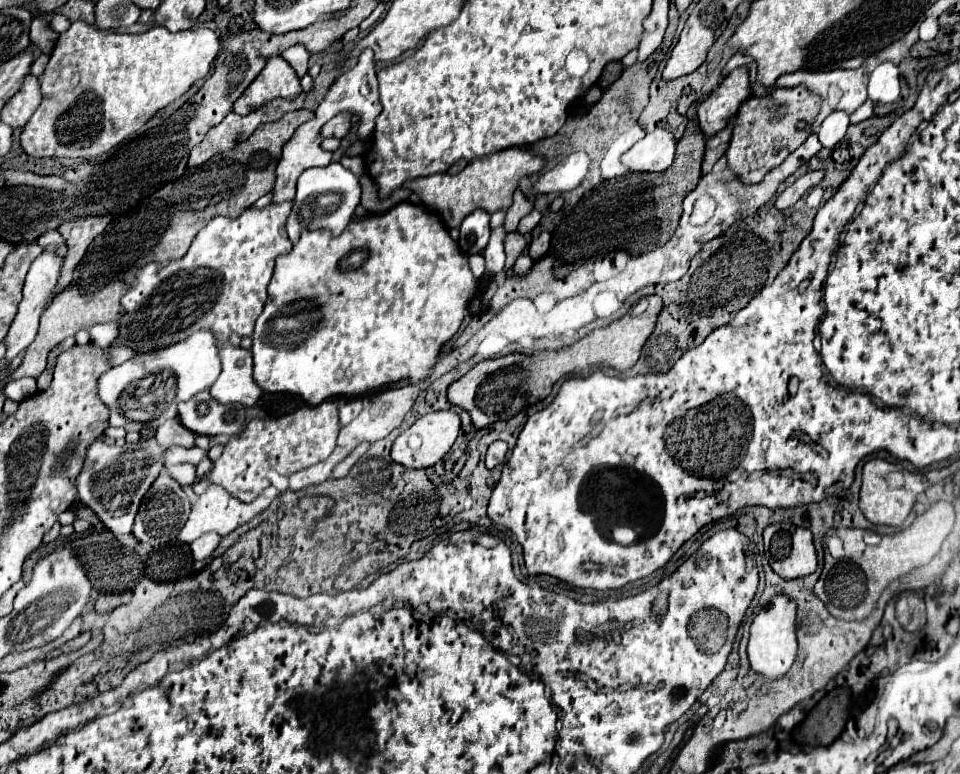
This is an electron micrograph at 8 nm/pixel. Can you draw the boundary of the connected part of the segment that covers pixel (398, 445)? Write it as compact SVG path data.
M455 411L427 413L395 439L391 457L405 467L431 467L439 459L443 459L443 455L447 455L447 451L453 447L459 431L461 431L461 417Z

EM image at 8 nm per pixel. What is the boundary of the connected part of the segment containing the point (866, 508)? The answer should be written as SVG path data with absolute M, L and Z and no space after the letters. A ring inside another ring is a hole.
M869 459L865 463L865 467L863 467L863 485L861 485L859 509L875 525L901 525L907 519L907 515L911 513L917 495L927 489L927 483L925 481L927 481L925 475L911 473L911 471L903 469L901 465L897 465L897 463L889 463L885 459ZM897 471L901 471L905 475L905 485L901 489L895 489L893 491L887 485L887 475L889 473L897 473Z

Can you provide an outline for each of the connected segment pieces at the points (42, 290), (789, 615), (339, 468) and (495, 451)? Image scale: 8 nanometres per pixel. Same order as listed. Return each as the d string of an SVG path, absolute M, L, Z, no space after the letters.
M49 245L49 247L45 247L43 253L31 263L31 269L29 269L29 273L27 273L25 287L23 287L23 301L19 303L19 311L17 311L17 315L15 315L13 323L11 323L11 329L9 329L7 337L5 337L5 345L7 345L7 355L5 355L5 359L7 359L7 363L9 363L13 357L17 357L21 351L25 351L25 349L33 343L33 339L35 339L35 335L37 335L39 317L41 317L43 311L47 309L47 301L49 301L49 297L51 297L51 293L53 293L53 289L55 289L55 281L59 279L59 265L61 265L61 261L63 261L61 257L55 255L55 251L57 251L57 247L55 247L55 245Z
M775 595L753 619L751 637L749 637L749 661L751 669L763 677L777 679L793 665L797 655L797 603L787 595Z
M355 453L347 455L341 463L335 465L335 469L333 469L333 477L345 477L345 475L349 473L349 469L355 465L355 461L357 461L357 455L355 455Z
M495 441L495 443L489 447L487 457L485 457L485 465L487 465L487 469L493 469L495 465L503 463L505 453L507 453L507 443L503 443L503 441Z

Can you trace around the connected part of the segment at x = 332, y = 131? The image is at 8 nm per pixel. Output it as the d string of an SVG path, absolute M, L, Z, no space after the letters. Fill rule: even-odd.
M339 113L337 117L333 117L329 123L325 123L325 127L321 129L323 137L345 137L351 129L351 113Z

